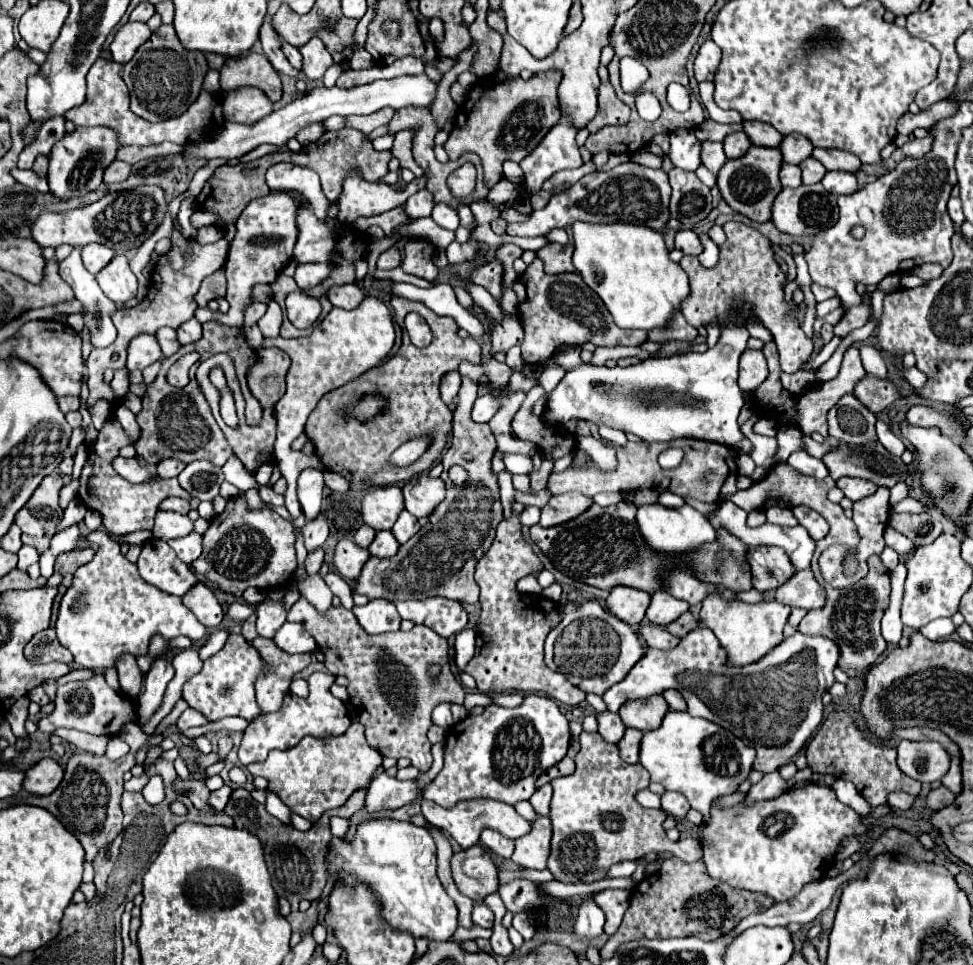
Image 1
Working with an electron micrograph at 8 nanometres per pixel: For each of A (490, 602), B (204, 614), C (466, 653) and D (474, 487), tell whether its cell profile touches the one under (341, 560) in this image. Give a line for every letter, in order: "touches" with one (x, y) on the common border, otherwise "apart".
A: apart
B: apart
C: apart
D: touches (361, 570)

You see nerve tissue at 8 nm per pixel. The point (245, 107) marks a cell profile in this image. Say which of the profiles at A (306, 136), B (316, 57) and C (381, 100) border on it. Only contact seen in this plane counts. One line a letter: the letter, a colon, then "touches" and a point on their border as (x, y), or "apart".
A: apart
B: apart
C: touches (251, 123)

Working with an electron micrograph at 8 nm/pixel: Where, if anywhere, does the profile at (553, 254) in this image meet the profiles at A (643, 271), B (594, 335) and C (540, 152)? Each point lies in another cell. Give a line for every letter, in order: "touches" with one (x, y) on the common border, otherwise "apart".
A: touches (571, 259)
B: touches (549, 273)
C: apart

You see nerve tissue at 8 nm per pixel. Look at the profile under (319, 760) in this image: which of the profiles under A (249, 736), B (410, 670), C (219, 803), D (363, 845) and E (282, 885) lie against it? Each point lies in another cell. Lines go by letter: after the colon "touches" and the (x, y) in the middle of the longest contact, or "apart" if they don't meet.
A: touches (298, 743)
B: touches (367, 741)
C: apart
D: apart
E: touches (340, 806)

